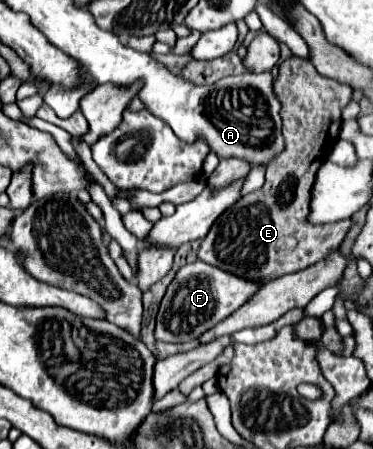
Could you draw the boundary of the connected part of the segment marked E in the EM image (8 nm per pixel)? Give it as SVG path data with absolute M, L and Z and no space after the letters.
M291 55L279 65L279 77L275 81L275 95L281 101L285 149L281 155L273 159L273 163L269 163L267 173L265 173L265 185L259 191L253 191L241 197L237 203L233 203L233 207L225 209L217 217L211 231L201 241L201 247L199 247L201 261L221 267L223 271L229 271L233 275L247 277L247 279L275 279L285 273L301 271L321 261L333 247L339 247L343 243L347 229L355 223L352 218L316 226L307 223L305 217L309 213L311 185L315 181L315 173L321 167L321 163L327 159L327 153L331 153L335 145L335 139L341 129L341 109L351 101L351 93L353 89L349 85L321 77L309 59Z

